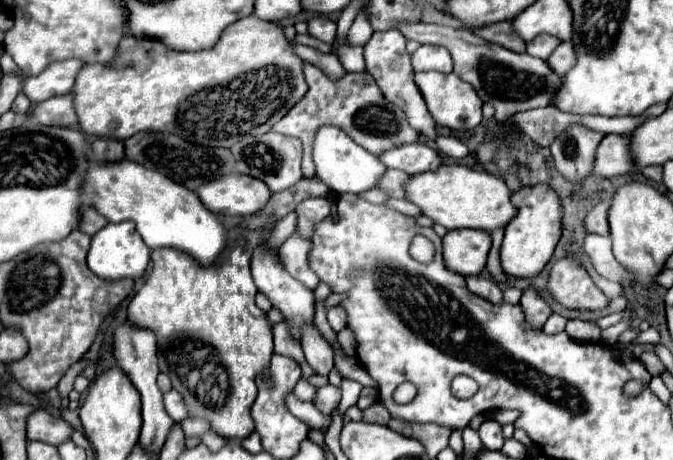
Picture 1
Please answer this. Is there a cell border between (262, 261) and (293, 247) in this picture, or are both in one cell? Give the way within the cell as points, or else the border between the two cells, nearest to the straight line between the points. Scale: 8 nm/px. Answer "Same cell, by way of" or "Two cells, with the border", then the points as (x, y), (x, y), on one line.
Two cells, with the border (278, 252), (279, 261), (286, 268), (287, 273), (290, 273), (291, 277), (294, 277), (304, 286), (313, 290)

